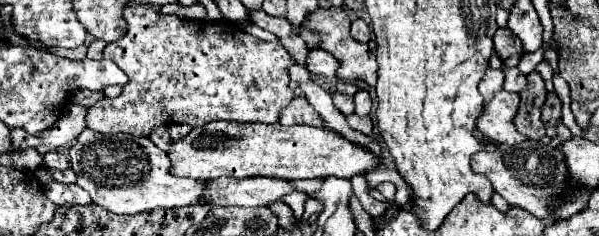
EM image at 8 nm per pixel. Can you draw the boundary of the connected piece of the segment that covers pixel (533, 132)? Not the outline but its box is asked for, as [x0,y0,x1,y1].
[513,72,547,140]

